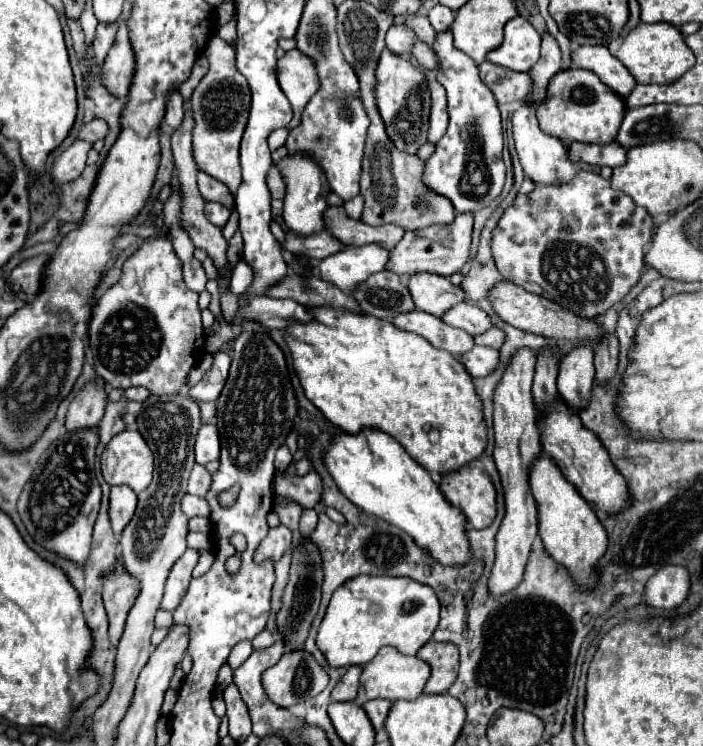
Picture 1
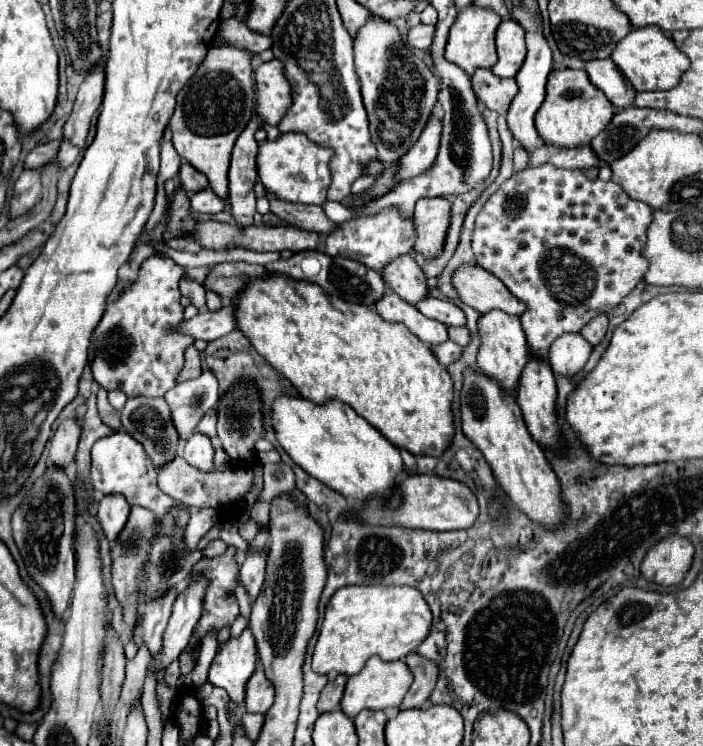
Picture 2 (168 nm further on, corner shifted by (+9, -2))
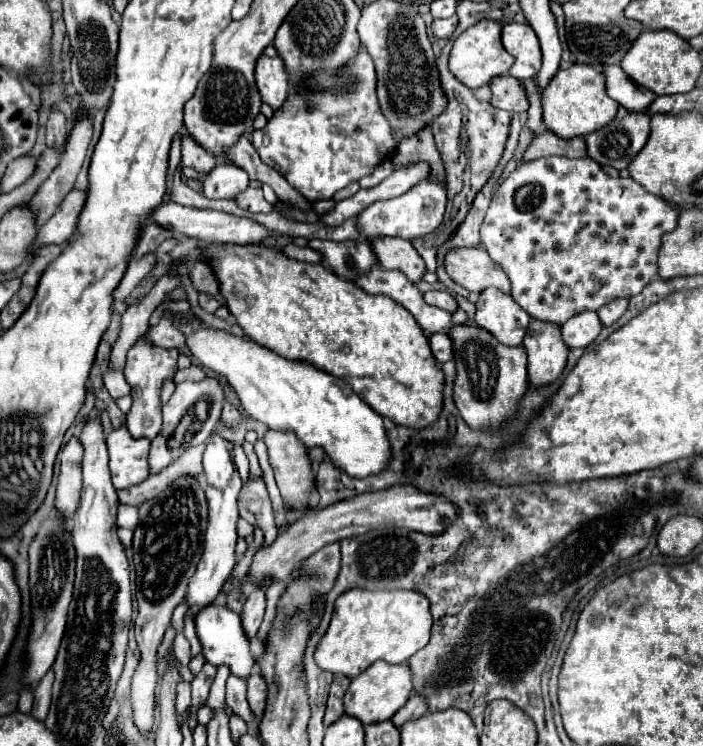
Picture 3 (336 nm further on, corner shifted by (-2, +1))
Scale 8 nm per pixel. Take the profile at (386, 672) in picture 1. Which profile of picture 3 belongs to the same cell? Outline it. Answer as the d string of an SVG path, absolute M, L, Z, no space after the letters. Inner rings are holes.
M375 661L367 671L355 677L345 693L345 713L357 717L361 723L385 721L401 709L411 695L411 669L407 665L391 665L387 661Z

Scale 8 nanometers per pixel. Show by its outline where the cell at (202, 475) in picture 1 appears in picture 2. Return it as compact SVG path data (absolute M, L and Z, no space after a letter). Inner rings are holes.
M180 454L176 458L172 458L170 462L166 462L164 466L158 468L158 488L168 494L170 498L188 504L192 508L222 508L222 504L230 504L236 502L238 498L242 498L246 494L246 490L252 488L252 470L248 468L232 468L226 472L200 472L194 466L190 466Z

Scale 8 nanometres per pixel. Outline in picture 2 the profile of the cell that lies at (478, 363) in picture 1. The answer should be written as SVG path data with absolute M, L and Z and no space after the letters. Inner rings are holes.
M446 340L446 342L442 342L442 344L432 346L432 352L434 352L436 360L438 360L442 366L448 366L448 364L452 364L454 360L460 358L462 348L456 346L452 340Z

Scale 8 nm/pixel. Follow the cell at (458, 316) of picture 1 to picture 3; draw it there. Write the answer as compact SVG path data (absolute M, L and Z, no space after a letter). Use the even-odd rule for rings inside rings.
M427 291L427 293L423 293L423 299L425 299L429 305L435 305L435 307L445 309L445 311L449 311L449 313L453 313L453 311L459 309L455 297L453 297L451 293L447 293L447 291Z

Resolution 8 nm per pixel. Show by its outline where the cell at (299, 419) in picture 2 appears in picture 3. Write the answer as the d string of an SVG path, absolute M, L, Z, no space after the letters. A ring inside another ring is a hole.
M207 325L183 327L187 347L205 367L227 377L237 391L243 409L273 431L295 431L307 447L321 447L331 463L355 479L377 475L389 467L393 453L383 417L377 415L363 399L349 391L351 387L309 363L289 361L277 353L249 341L215 331Z

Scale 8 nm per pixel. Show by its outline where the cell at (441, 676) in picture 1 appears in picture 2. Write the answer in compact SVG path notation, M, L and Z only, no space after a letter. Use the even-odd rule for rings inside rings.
M410 654L406 656L406 666L410 668L414 682L408 690L408 694L404 696L402 704L398 706L398 710L408 710L408 708L422 708L428 704L428 698L434 690L436 684L436 666L432 666L432 662L424 662L424 658L420 658L418 654Z

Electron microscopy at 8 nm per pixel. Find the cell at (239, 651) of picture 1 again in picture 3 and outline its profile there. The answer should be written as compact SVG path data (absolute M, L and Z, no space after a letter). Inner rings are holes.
M263 479L247 481L239 493L239 515L249 521L253 527L261 527L265 533L265 545L275 541L277 529L273 523L271 501L265 489Z

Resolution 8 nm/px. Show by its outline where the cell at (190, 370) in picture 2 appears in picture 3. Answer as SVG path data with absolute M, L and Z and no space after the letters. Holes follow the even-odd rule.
M191 365L191 367L187 367L187 369L181 369L181 371L177 371L177 375L175 375L175 383L179 383L179 381L201 381L203 377L205 377L207 373L201 369L201 367L197 367L197 365Z

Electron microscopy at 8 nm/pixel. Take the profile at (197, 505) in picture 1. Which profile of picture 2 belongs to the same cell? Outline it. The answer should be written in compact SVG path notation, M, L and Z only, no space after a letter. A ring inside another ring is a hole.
M116 430L114 434L104 436L94 444L92 448L92 486L102 496L122 494L130 506L142 506L156 514L164 514L164 510L170 510L172 506L184 506L168 498L156 486L156 468L150 456L140 446L140 442L136 442L124 430Z

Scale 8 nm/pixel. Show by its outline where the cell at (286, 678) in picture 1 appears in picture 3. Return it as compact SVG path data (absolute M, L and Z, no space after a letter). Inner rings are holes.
M253 671L253 675L247 679L247 701L249 701L249 707L251 711L255 713L257 721L263 719L263 711L267 707L267 683L265 679L261 677L261 673Z

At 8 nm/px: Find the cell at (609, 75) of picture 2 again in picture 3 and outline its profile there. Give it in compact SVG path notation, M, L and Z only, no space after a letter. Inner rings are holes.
M619 65L603 67L603 73L609 97L615 99L619 105L627 107L629 111L645 111L649 103L657 97L653 91L641 89L637 83L633 83Z

